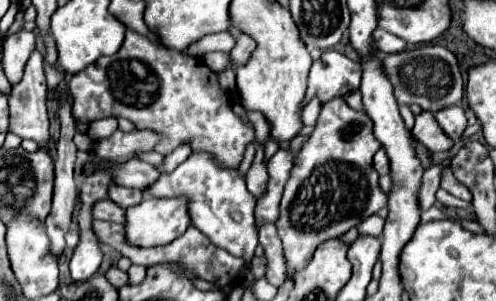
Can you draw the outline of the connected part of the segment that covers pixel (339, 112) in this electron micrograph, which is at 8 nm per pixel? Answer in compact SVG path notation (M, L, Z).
M336 97L322 105L314 131L302 143L300 151L294 157L294 167L290 171L290 179L284 185L280 219L276 221L278 237L284 247L288 275L304 269L304 265L308 265L308 261L312 259L314 249L322 241L344 235L348 229L356 227L362 219L376 215L382 207L386 207L388 195L384 191L380 191L378 173L372 167L372 157L378 149L380 149L380 143L376 141L376 137L372 133L372 121L364 111L350 109L342 97Z

